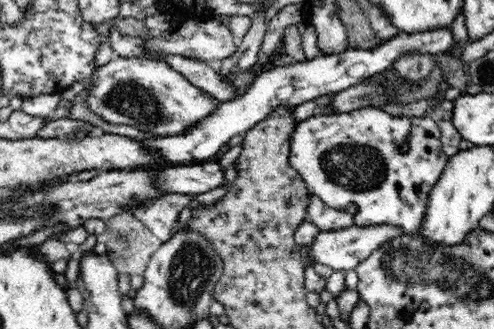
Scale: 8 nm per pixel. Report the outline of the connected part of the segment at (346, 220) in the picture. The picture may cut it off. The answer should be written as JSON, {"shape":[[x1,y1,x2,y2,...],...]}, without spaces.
{"shape":[[312,193,309,195,306,219,313,222,320,231,341,230,354,224,350,213,329,207]]}

